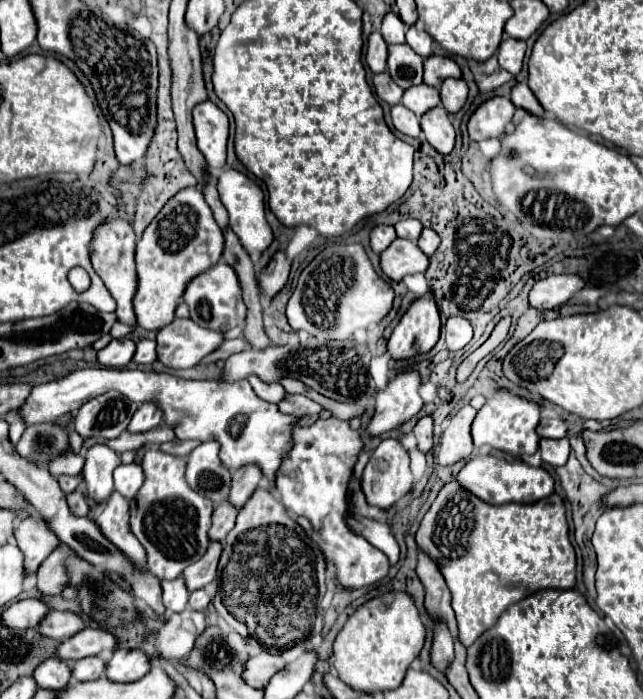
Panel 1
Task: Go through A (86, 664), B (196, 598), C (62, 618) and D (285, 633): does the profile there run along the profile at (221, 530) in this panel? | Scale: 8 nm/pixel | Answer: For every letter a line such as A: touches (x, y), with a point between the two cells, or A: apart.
A: apart
B: apart
C: apart
D: touches (232, 528)

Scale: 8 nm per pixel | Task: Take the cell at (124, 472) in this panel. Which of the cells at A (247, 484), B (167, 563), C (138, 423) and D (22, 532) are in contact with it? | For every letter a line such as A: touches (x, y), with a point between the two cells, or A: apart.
A: apart
B: touches (141, 483)
C: apart
D: apart

